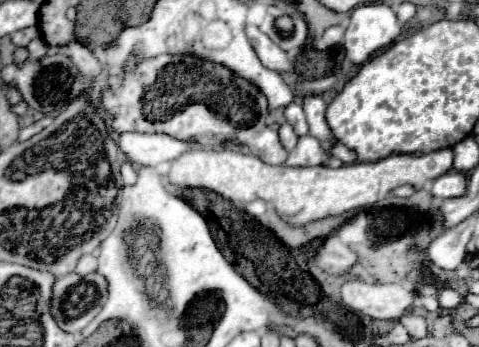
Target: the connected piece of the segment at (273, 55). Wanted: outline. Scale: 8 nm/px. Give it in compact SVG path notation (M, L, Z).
M247 25L245 35L249 37L257 57L261 59L261 63L265 67L279 71L279 73L281 71L293 71L293 65L287 61L287 53L279 45L271 43L271 39L267 35L263 35L255 25Z

